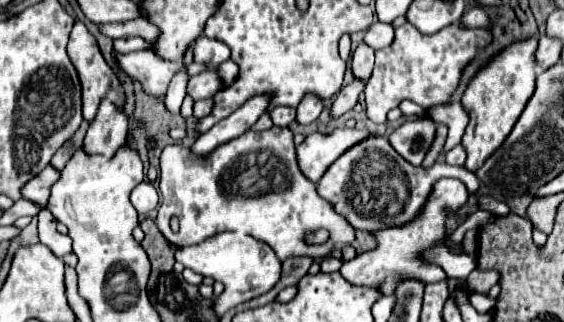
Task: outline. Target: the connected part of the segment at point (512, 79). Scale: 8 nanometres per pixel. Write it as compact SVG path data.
M537 37L517 39L515 43L509 43L497 55L493 55L489 63L481 67L469 81L461 97L461 105L469 115L469 123L461 137L461 145L467 151L465 167L469 171L475 171L479 165L483 165L483 159L487 159L487 155L491 155L491 151L495 151L495 147L503 143L503 139L509 135L511 127L519 119L525 103L533 95L537 77L537 67L533 59L535 47Z

